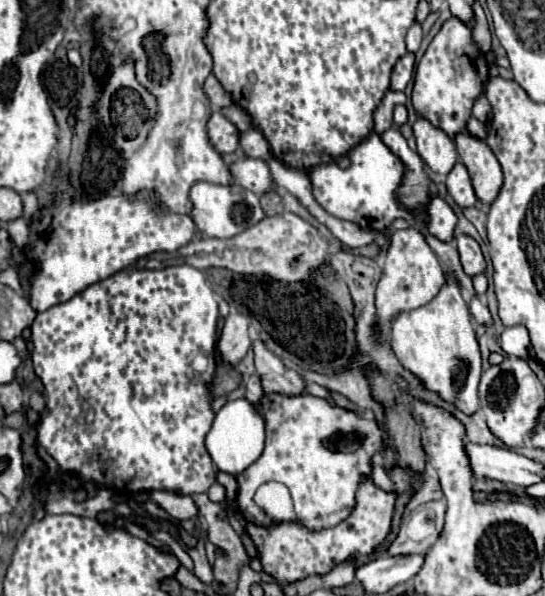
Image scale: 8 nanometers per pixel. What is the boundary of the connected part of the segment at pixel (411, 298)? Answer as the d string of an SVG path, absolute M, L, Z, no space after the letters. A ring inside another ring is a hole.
M417 228L409 230L395 230L391 234L391 248L387 250L385 257L385 268L383 278L377 286L377 316L379 326L383 330L383 336L389 334L391 320L405 310L419 308L435 298L441 284L445 282L445 274L441 264L437 262L437 256L427 246L425 238Z

